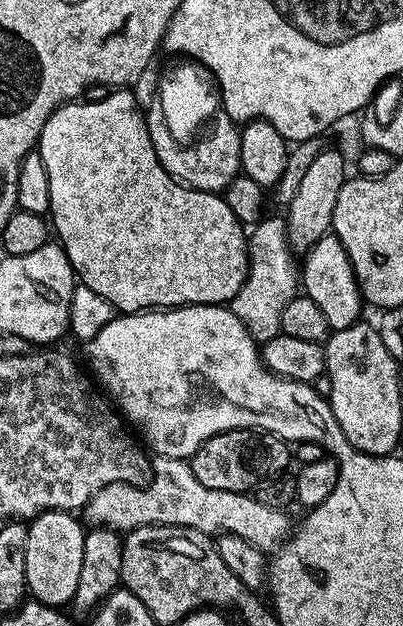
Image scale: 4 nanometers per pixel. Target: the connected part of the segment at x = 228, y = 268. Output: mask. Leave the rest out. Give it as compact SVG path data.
M115 88L104 98L96 102L88 100L76 100L66 102L63 106L52 112L49 120L45 120L45 128L41 128L37 153L45 164L45 173L49 176L49 222L53 227L53 234L57 242L63 247L65 256L72 266L75 277L82 285L93 288L97 296L105 296L109 304L113 304L116 311L125 314L138 314L156 308L174 308L177 306L221 306L230 303L237 296L238 290L245 284L247 274L247 239L244 223L233 216L233 208L217 194L191 190L180 182L174 182L161 168L157 160L157 152L153 152L153 140L149 136L147 119L144 111L139 111L139 102L131 95L132 91L127 88Z

